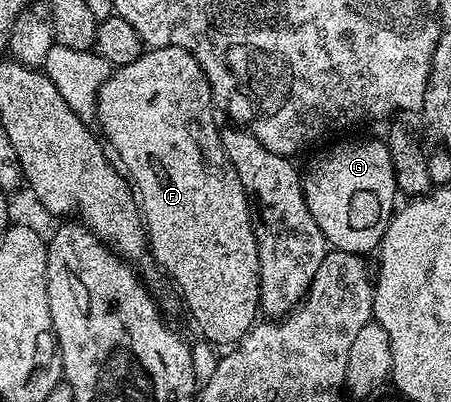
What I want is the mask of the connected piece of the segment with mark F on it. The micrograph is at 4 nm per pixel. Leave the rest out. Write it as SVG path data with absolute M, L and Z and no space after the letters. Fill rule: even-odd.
M157 46L155 48L145 49L138 56L138 60L130 60L130 64L118 66L113 69L106 84L98 92L96 101L95 121L100 122L104 129L103 137L108 137L107 145L116 149L115 157L120 157L119 165L123 173L130 179L135 193L138 195L138 205L141 215L144 219L144 228L148 235L148 249L159 269L165 275L168 274L176 281L176 286L180 289L180 294L184 297L184 302L188 305L188 314L196 321L198 329L204 333L203 337L213 344L228 342L227 344L239 343L240 339L252 329L258 318L260 308L260 281L258 280L258 263L256 263L256 249L252 243L251 230L248 229L248 216L244 206L244 189L242 180L236 174L236 169L230 164L226 156L224 146L220 143L218 125L216 118L212 115L214 103L212 101L212 89L194 56L186 52L186 48L177 46Z

